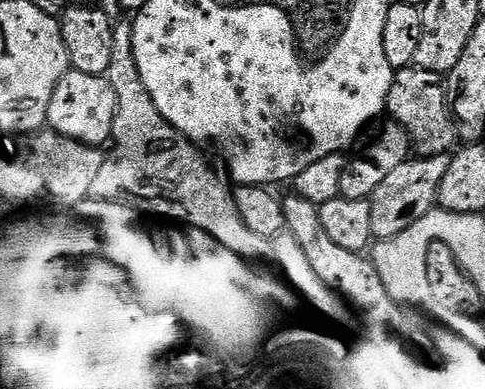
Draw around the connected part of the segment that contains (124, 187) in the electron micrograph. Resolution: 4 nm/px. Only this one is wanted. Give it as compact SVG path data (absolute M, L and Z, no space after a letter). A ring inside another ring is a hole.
M129 23L114 25L112 38L112 66L106 76L116 90L116 118L114 119L113 143L118 143L108 152L92 193L99 200L134 202L143 200L142 208L154 216L167 216L170 220L183 220L191 229L207 232L220 246L224 246L241 260L271 260L276 256L276 244L271 237L256 234L244 220L234 197L231 181L221 176L206 161L201 147L189 140L180 130L166 121L164 114L156 110L156 102L148 94L136 64L136 54Z

